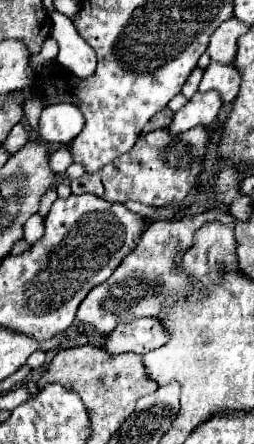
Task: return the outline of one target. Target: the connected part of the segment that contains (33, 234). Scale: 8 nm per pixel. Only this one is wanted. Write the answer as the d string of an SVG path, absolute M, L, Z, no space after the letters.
M36 213L32 215L23 226L23 239L35 243L44 235L44 218Z

